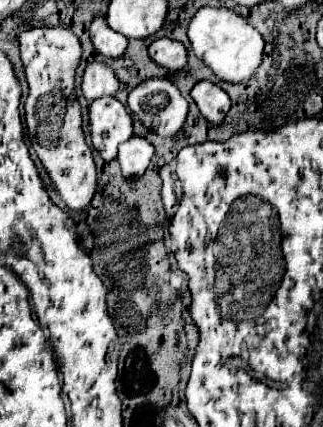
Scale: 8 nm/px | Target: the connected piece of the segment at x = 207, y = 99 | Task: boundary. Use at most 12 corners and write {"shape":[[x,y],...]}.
{"shape":[[212,81],[190,91],[202,117],[220,125],[230,97]]}

